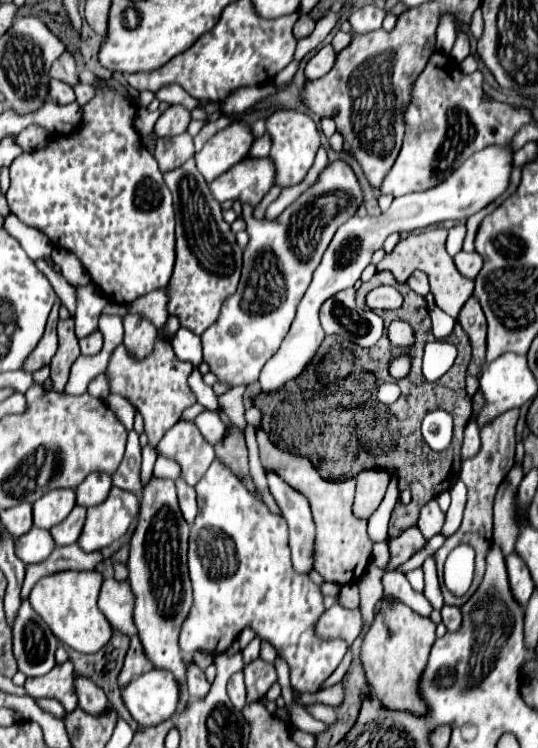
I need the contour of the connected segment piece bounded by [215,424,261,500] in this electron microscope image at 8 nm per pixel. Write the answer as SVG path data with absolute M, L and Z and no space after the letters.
M231 424L223 436L221 442L215 444L215 458L219 462L223 462L223 466L227 466L229 470L233 470L233 474L245 484L245 488L261 500L261 492L257 490L257 486L251 480L249 474L249 460L247 460L247 444L245 444L245 436L243 432Z

